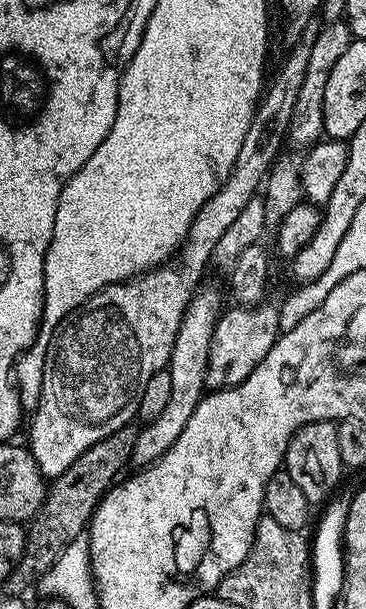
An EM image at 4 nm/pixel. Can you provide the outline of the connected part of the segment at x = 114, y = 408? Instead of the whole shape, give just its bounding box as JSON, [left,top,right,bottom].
[28,17,323,478]

